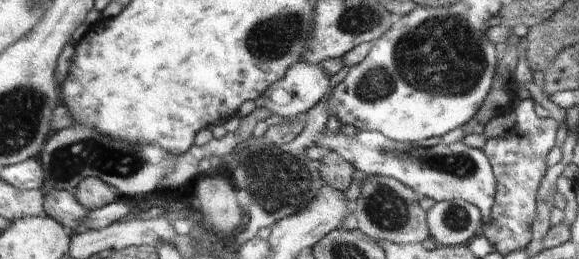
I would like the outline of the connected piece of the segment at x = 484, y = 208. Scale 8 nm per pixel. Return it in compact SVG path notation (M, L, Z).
M325 128L320 135L318 144L315 146L329 147L341 155L345 161L348 161L355 170L363 171L364 175L389 176L398 179L419 196L432 197L437 202L445 200L468 201L480 209L482 222L484 224L490 223L491 208L496 194L496 180L489 158L483 153L483 150L465 145L461 141L452 144L437 144L430 148L423 148L420 145L413 147L410 143L389 139L376 131L358 131L353 136L346 136L340 130L335 134Z

